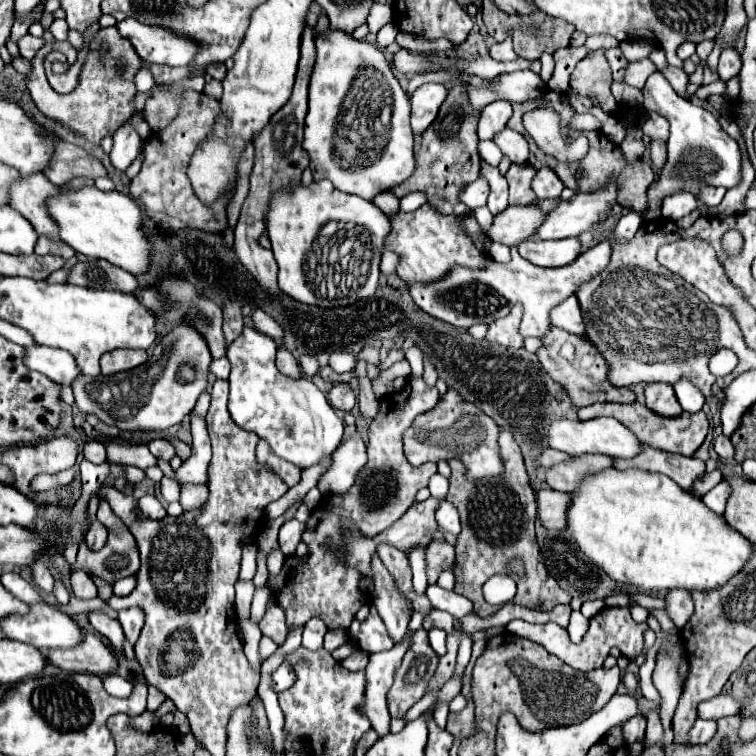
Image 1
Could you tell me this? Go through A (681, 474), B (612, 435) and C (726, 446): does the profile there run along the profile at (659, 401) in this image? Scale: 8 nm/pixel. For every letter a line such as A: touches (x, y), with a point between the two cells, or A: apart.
A: apart
B: apart
C: apart

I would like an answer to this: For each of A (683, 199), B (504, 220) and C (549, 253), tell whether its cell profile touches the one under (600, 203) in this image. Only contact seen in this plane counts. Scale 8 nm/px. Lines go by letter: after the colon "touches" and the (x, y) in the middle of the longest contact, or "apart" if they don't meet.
A: apart
B: touches (540, 225)
C: touches (559, 238)

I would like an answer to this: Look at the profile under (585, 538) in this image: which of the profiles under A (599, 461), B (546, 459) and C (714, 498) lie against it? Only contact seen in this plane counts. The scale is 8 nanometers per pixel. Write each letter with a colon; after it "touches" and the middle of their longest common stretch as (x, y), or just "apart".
A: touches (590, 473)
B: apart
C: touches (710, 508)

